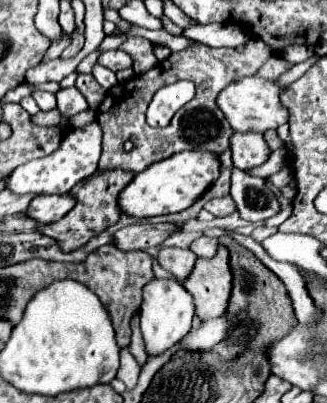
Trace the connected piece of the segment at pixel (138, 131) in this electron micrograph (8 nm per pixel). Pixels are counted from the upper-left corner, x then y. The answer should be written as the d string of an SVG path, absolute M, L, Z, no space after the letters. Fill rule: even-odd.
M258 40L254 44L246 44L246 52L238 52L234 48L212 48L202 42L192 42L192 44L194 46L174 52L164 62L158 62L152 70L138 74L126 82L120 82L106 92L106 98L96 114L104 132L104 148L98 164L100 172L120 168L138 174L144 168L148 168L152 162L164 160L182 150L204 150L220 156L224 150L230 148L228 140L232 136L232 126L224 120L224 114L216 106L216 96L230 82L256 74L256 70L266 62L266 58L270 58L268 48L264 48L264 44L260 44ZM178 80L194 82L196 96L188 102L188 106L176 112L176 116L172 118L172 126L166 126L166 130L150 128L144 120L144 114L152 96L156 94L158 88ZM126 140L134 142L134 148L130 152L126 152L122 146Z

